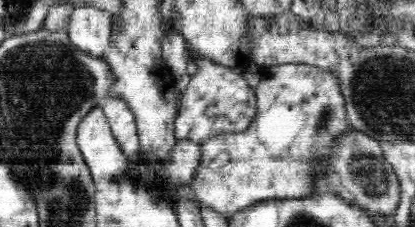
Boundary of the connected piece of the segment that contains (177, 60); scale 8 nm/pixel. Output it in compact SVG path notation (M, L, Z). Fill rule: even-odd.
M168 29L161 47L163 62L172 71L176 91L182 93L189 84L191 76L186 72L186 65L191 61L191 52L187 41L175 31Z

